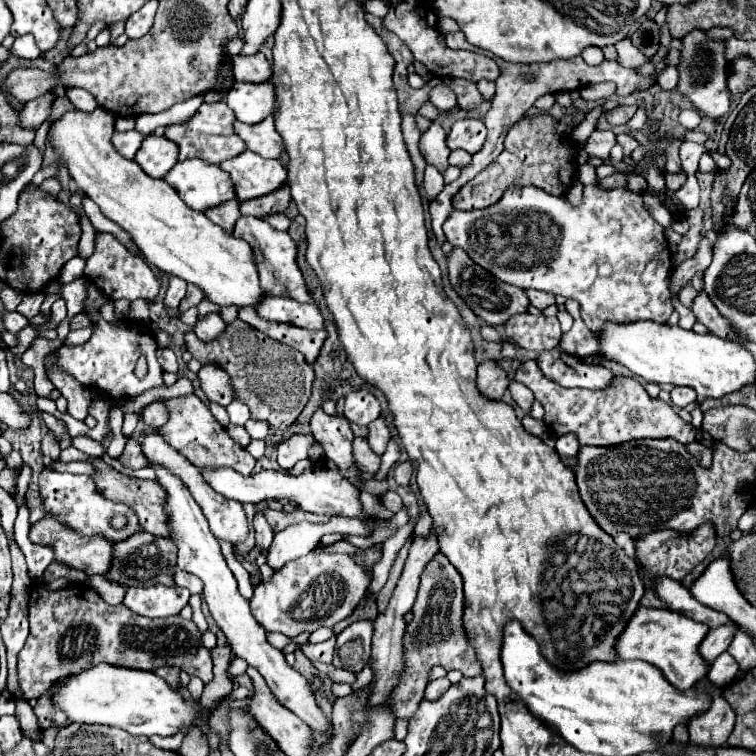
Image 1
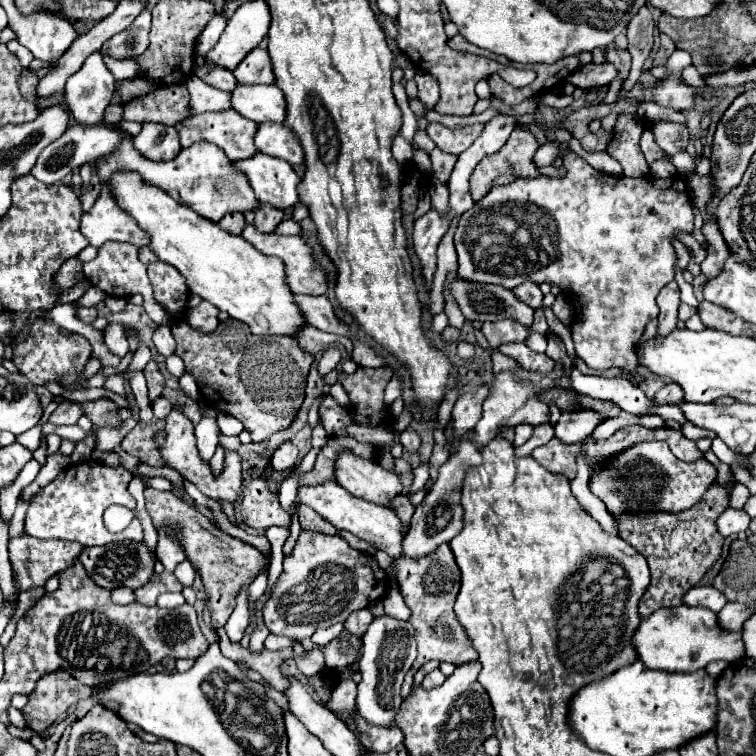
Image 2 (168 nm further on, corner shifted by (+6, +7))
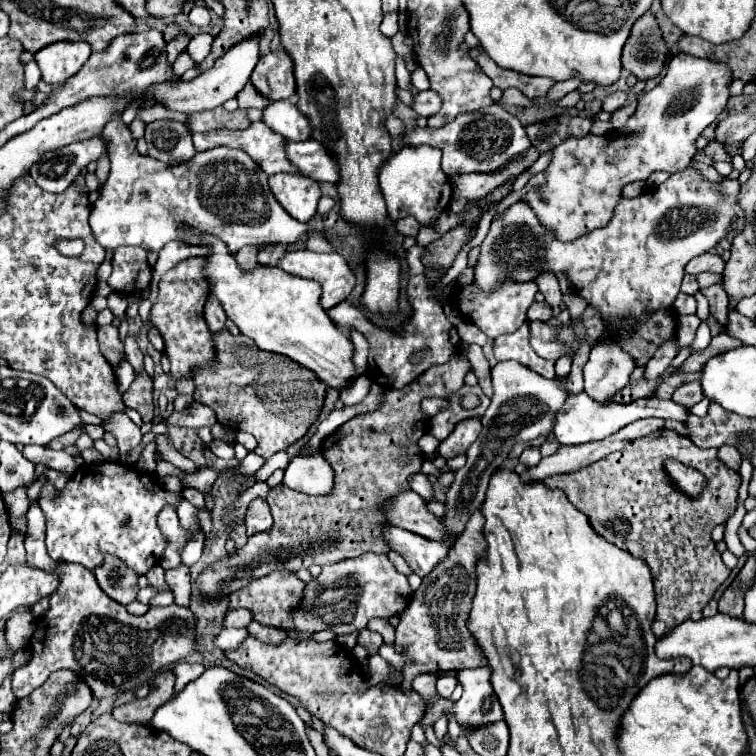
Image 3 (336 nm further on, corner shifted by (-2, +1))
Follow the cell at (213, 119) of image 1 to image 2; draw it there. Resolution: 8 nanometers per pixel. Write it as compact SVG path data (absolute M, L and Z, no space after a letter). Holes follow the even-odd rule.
M232 108L230 110L222 110L222 112L204 112L200 116L192 116L184 124L176 124L174 128L176 128L178 136L180 136L180 146L182 148L188 148L194 142L206 140L206 142L212 142L212 144L220 146L230 160L240 160L240 158L248 158L248 156L256 154L256 148L254 148L256 122L240 116Z

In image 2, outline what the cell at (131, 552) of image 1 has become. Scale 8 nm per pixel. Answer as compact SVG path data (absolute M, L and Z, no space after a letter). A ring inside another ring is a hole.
M122 540L122 542L112 542L108 546L96 546L96 548L84 548L80 554L80 562L84 564L84 570L88 576L102 588L112 590L118 586L128 586L128 588L140 588L144 586L152 574L154 574L154 564L156 556L154 552L146 546L146 542L136 544L134 540Z

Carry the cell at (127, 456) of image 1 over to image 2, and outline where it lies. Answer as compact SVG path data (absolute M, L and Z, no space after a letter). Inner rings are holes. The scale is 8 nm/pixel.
M156 420L150 424L138 424L124 440L122 440L122 450L128 452L130 456L136 456L140 462L153 467L163 467L164 461L161 454L154 446L156 442L152 440L152 434L156 434L160 428L164 428L162 420Z

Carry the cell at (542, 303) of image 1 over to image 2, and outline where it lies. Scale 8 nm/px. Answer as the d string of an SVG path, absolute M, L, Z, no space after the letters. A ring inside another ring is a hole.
M524 282L524 284L520 284L520 286L516 286L514 288L514 294L522 300L522 302L526 302L530 308L540 308L542 306L542 290L540 290L540 286L536 284L536 282Z

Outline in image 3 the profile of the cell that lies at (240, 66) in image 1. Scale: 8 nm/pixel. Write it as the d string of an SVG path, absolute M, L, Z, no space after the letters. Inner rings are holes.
M276 50L260 58L250 80L270 100L286 100L296 94L294 64L286 50Z

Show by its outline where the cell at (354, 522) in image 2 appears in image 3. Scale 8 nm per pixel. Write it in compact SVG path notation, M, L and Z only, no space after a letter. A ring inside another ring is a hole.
M398 526L384 528L384 536L388 538L392 550L396 550L420 578L428 576L448 556L450 550L450 546L442 542L420 538L416 534L410 534L408 530L400 530Z

